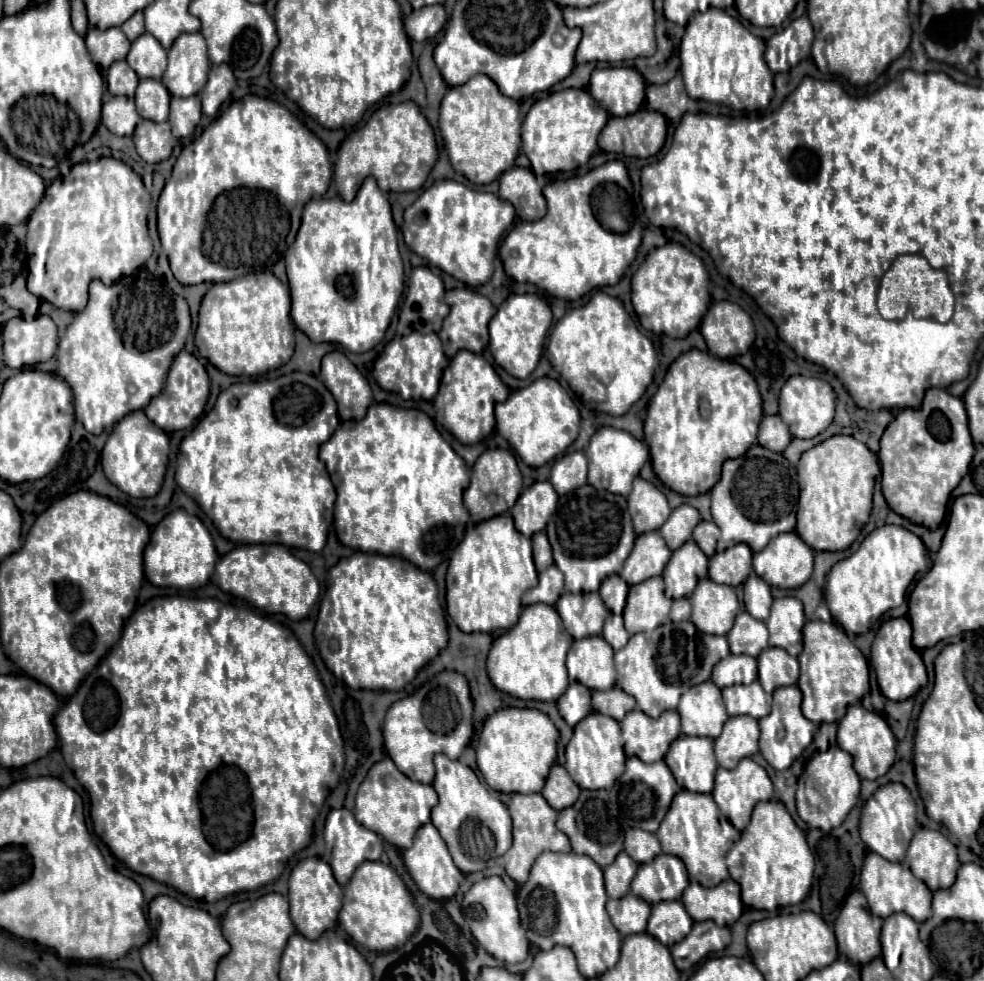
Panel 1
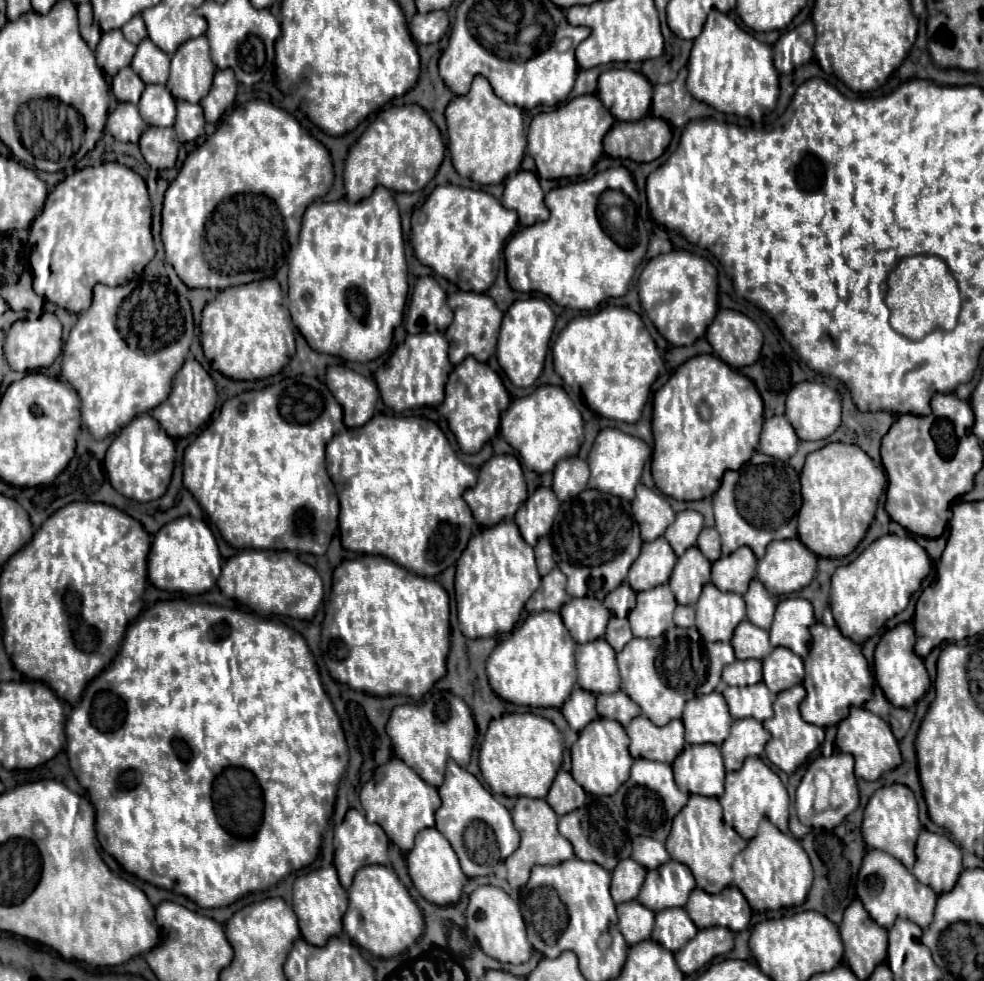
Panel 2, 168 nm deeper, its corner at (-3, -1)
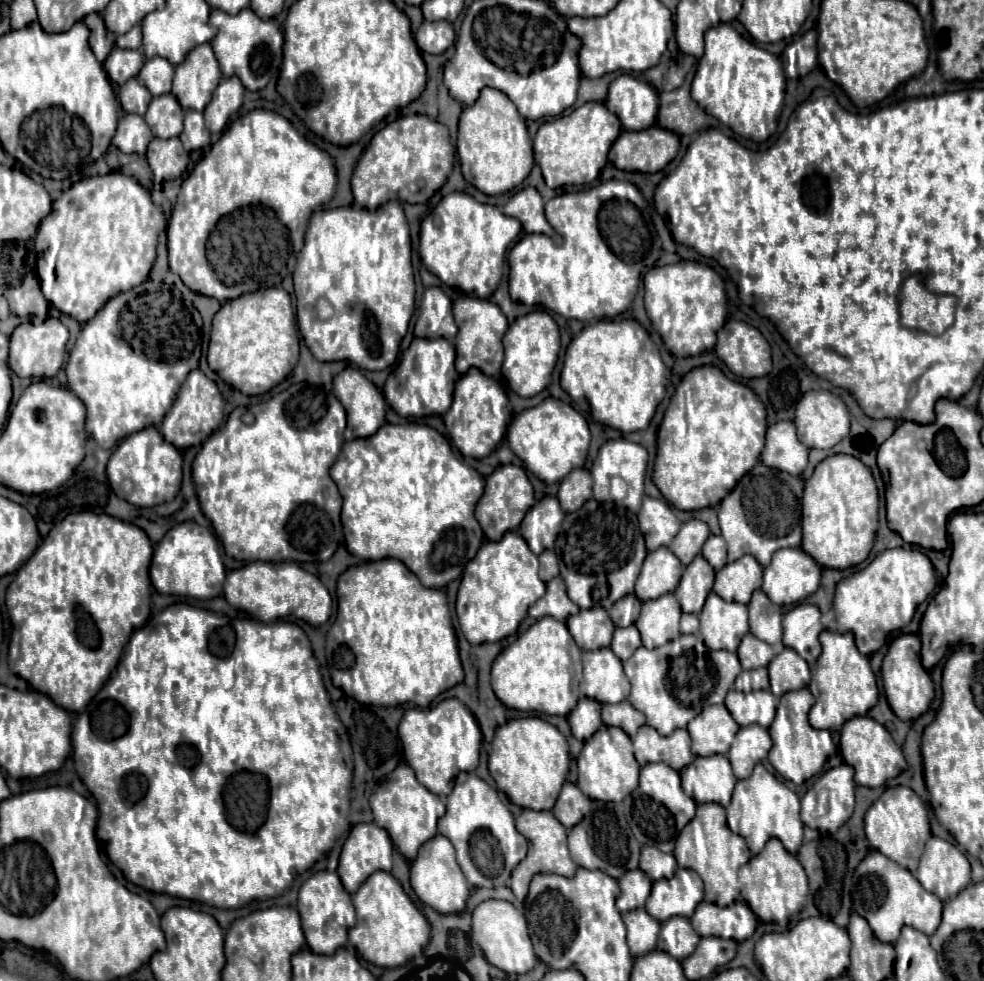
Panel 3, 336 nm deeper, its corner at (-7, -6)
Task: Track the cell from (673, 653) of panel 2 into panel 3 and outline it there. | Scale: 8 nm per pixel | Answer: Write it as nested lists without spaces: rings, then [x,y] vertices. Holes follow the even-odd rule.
[[[682,634],[678,640],[654,650],[640,646],[634,656],[624,662],[624,672],[632,686],[628,702],[644,712],[648,726],[668,736],[676,728],[686,728],[686,724],[700,714],[702,706],[722,704],[740,670],[734,652],[712,652],[704,646],[700,636]]]

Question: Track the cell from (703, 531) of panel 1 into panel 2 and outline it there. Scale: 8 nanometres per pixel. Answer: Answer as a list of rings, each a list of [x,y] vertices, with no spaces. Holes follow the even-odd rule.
[[[702,529],[702,535],[698,535],[698,549],[710,561],[720,559],[720,535],[718,535],[718,531],[716,529]]]

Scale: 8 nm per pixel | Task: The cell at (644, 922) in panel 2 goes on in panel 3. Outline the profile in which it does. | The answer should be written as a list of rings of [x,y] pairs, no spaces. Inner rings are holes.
[[[638,908],[634,912],[622,914],[626,930],[628,930],[628,948],[632,956],[646,954],[656,948],[660,924],[654,920],[644,908]]]

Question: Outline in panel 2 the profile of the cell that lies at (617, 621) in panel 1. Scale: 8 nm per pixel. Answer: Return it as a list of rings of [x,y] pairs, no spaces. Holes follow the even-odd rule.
[[[610,619],[608,629],[606,629],[606,641],[614,647],[614,651],[622,651],[624,645],[632,639],[632,631],[630,631],[630,623],[628,619]]]

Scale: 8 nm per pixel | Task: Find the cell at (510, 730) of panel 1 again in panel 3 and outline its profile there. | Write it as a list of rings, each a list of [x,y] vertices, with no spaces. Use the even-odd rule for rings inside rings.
[[[528,716],[510,720],[496,730],[488,770],[498,790],[502,790],[514,804],[532,810],[550,810],[566,782],[568,762],[568,744],[560,730],[536,716]]]

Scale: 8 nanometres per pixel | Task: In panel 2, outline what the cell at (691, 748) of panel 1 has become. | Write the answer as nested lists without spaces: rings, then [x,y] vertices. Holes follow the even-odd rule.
[[[712,743],[702,747],[686,745],[682,755],[672,763],[676,785],[688,795],[722,797],[724,793],[724,763],[722,753]]]

